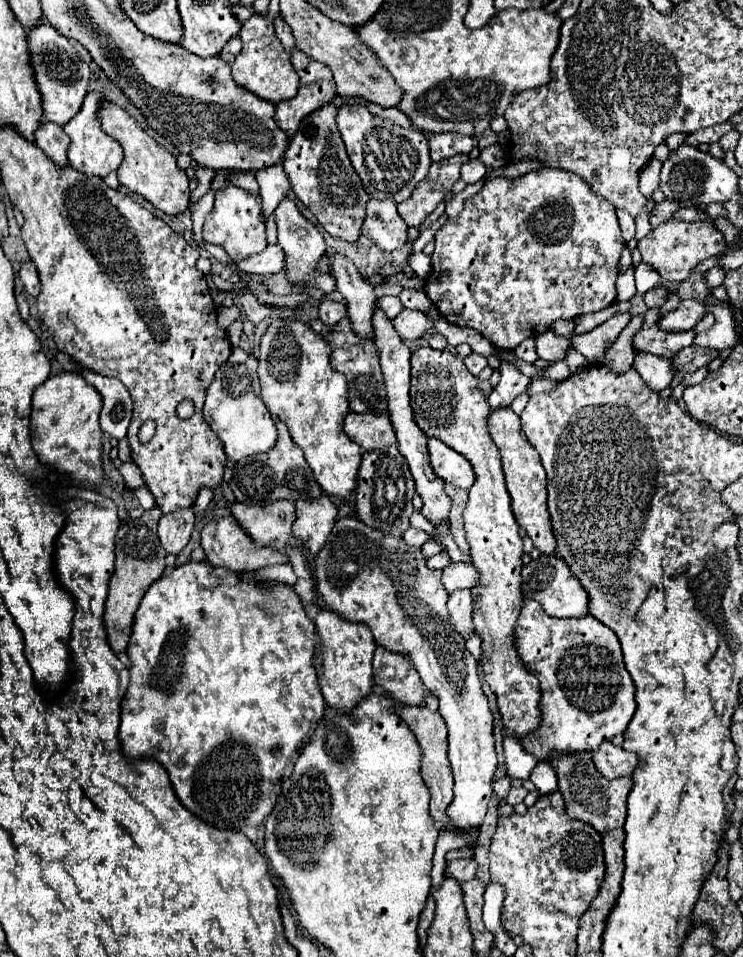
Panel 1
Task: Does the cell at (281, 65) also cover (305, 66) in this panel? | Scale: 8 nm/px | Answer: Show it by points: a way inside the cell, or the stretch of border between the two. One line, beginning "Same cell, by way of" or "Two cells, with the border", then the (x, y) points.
Two cells, with the border (276, 106), (280, 102), (295, 97), (299, 90), (300, 77), (299, 74), (295, 71), (294, 65), (292, 64), (290, 58), (290, 54)

